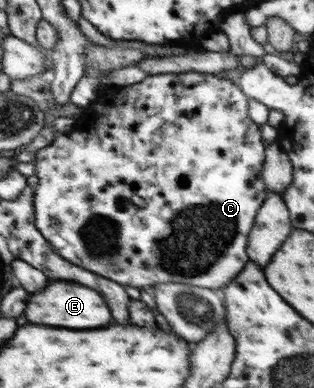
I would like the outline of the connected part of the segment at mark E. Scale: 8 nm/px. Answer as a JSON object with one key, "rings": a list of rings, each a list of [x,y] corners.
{"rings":[[[57,280],[55,283],[51,283],[47,289],[43,289],[41,293],[31,295],[25,315],[31,323],[67,327],[67,329],[99,329],[99,327],[107,327],[113,323],[111,309],[105,303],[103,295],[95,289],[89,289],[89,287],[73,283],[73,281]]]}

